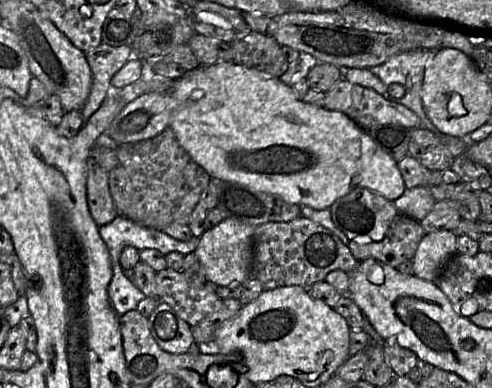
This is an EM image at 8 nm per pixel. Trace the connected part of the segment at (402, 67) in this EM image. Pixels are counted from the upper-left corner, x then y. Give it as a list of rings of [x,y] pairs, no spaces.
[[[411,50],[391,56],[384,63],[369,68],[372,73],[380,78],[380,80],[388,87],[391,84],[401,84],[405,87],[405,94],[392,101],[404,105],[412,110],[421,120],[421,127],[426,128],[434,133],[439,133],[437,128],[428,118],[421,99],[421,88],[424,79],[425,69],[433,59],[438,50]]]

